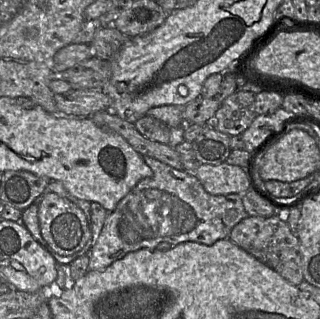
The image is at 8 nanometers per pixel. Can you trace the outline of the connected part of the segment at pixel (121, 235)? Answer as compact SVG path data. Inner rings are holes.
M143 156L143 159L153 174L139 181L116 208L108 213L96 244L87 254L89 256L88 271L102 270L130 252L141 249L155 250L162 242L172 246L185 242L212 245L218 240L229 238L233 227L249 216L243 206L242 194L211 195L191 171L175 169L148 156Z

